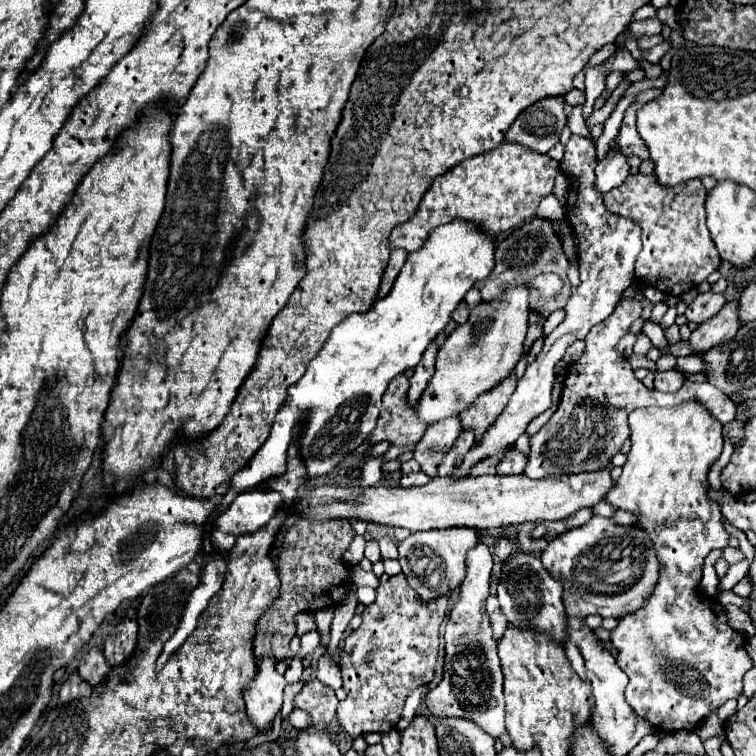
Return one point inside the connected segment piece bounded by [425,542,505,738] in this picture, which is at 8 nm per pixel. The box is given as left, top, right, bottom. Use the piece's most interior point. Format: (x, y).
(473, 688)

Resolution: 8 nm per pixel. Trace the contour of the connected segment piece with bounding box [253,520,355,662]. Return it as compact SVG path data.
M299 520L287 532L283 532L283 542L275 556L275 566L281 578L281 592L271 608L257 620L253 638L253 656L257 662L267 654L277 660L285 660L289 656L289 640L297 630L297 614L335 608L347 598L353 582L351 566L343 560L343 554L353 538L355 532L347 520Z

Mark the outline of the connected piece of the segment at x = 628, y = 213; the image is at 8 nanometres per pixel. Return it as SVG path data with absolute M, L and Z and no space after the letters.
M655 174L629 176L621 186L603 196L609 212L635 220L641 228L643 250L635 260L635 278L663 294L681 296L699 286L711 272L719 270L721 258L705 224L707 190L701 180L689 180L675 188L657 184Z

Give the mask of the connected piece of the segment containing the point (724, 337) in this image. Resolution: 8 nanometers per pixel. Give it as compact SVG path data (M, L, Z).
M727 302L713 318L699 324L689 338L691 350L695 354L703 354L723 342L729 342L739 330L737 318L737 302Z

